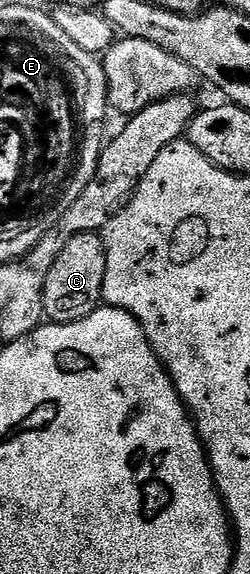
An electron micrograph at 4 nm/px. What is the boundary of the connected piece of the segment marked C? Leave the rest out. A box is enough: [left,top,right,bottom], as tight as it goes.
[43,232,107,324]

